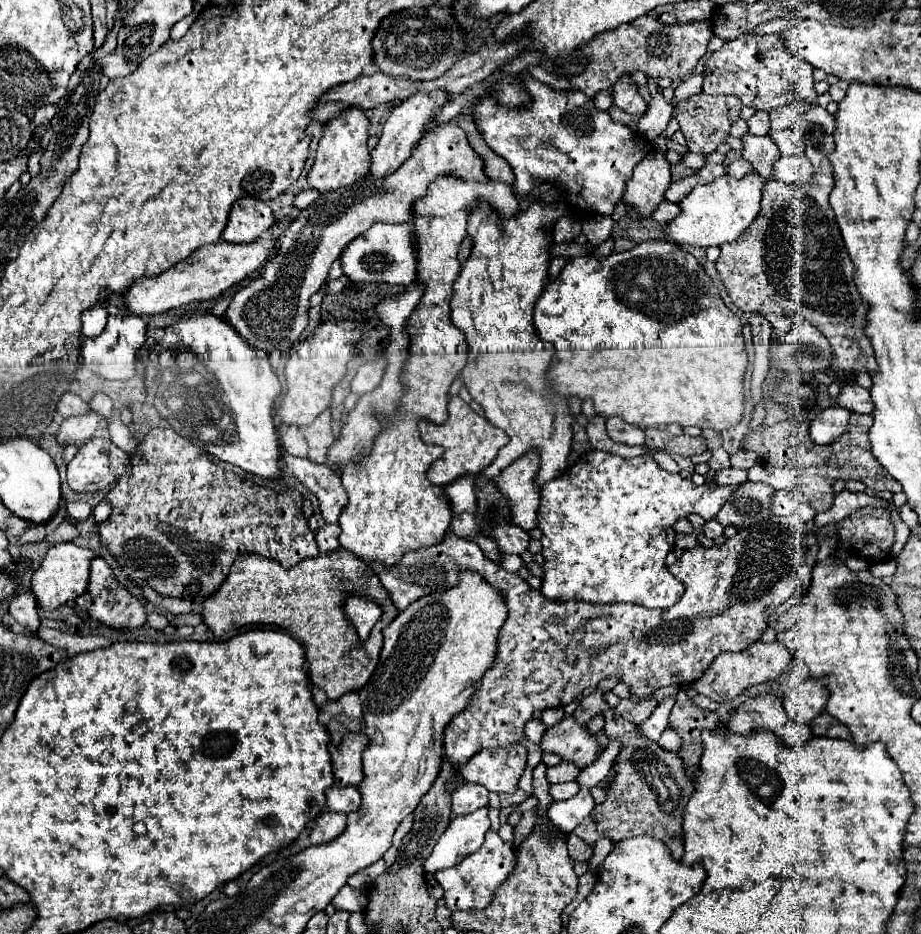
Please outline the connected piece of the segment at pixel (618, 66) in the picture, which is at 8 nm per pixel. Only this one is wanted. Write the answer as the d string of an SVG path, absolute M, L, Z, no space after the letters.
M638 17L632 23L620 25L614 31L606 31L592 39L588 45L580 49L584 57L590 59L584 73L570 77L570 85L576 91L594 97L598 91L612 87L622 75L632 71L642 71L646 77L658 79L668 77L672 81L684 79L692 73L696 63L704 57L706 45L712 39L712 21L696 21L686 25L666 25L658 17Z

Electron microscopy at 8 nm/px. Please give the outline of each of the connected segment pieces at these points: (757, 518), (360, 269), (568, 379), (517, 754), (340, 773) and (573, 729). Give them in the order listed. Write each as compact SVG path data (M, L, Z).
M744 483L734 497L730 497L716 519L726 527L726 525L736 525L736 527L748 527L754 523L760 523L768 517L772 517L770 501L772 501L774 489L766 483Z
M374 223L366 233L356 237L342 253L344 275L352 281L370 283L382 281L390 285L410 287L416 281L416 255L412 247L412 225L410 223Z
M648 239L644 243L638 243L630 251L616 253L610 257L588 255L588 257L570 259L566 263L566 267L562 269L562 273L546 285L544 293L536 301L534 327L536 327L536 333L540 335L542 341L550 341L556 347L558 365L554 361L548 371L548 379L554 385L554 389L564 397L570 397L570 395L578 395L580 399L592 397L596 413L600 413L602 417L618 415L626 423L638 425L642 429L671 427L670 423L678 423L682 427L696 425L700 429L724 431L724 429L738 425L744 415L744 385L742 385L742 381L744 381L744 371L748 365L748 355L746 355L744 337L742 337L742 321L724 305L724 301L718 295L718 287L712 283L708 273L704 269L700 269L700 263L676 243L662 241L662 239Z
M516 743L514 747L498 747L498 751L480 751L462 767L462 777L468 783L484 785L494 793L514 793L518 781L526 769L526 747Z
M348 733L342 739L338 755L334 757L334 785L360 785L362 783L362 751L366 747L366 735Z
M566 715L558 725L548 727L540 747L562 759L570 759L580 769L594 763L604 751L586 725L580 725L572 715Z

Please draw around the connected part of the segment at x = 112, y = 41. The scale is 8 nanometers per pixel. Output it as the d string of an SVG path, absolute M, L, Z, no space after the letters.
M122 18L118 19L113 27L111 32L108 33L103 45L100 49L94 54L93 63L97 61L97 59L101 59L106 55L113 53L116 50L117 46L117 33L120 31L120 27L122 27Z

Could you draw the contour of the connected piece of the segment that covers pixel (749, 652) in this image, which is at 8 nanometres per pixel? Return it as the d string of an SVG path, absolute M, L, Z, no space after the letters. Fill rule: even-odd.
M756 641L754 645L750 645L746 651L742 653L722 653L718 655L710 667L702 673L702 677L698 679L698 683L694 683L694 687L698 689L698 693L714 699L714 701L730 701L734 697L738 697L740 691L744 691L744 687L754 687L766 681L774 681L778 679L786 667L790 665L790 653L786 651L786 647L782 647L780 643L762 643Z

